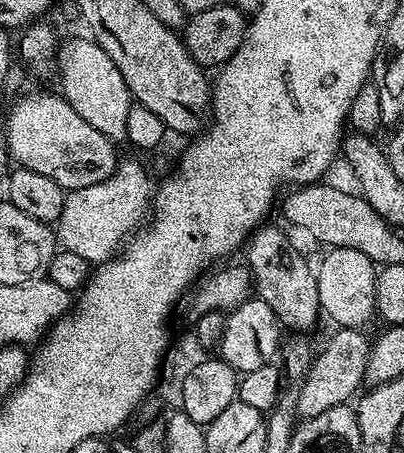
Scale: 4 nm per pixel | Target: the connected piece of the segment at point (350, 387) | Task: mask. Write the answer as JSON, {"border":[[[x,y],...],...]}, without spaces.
{"border":[[[340,327],[335,332],[336,334],[325,343],[324,350],[315,354],[314,364],[303,382],[304,394],[301,395],[300,401],[298,397],[298,413],[301,418],[322,415],[322,411],[330,411],[330,407],[349,404],[353,400],[351,397],[355,398],[361,392],[360,384],[365,384],[368,357],[372,354],[370,337],[368,341],[367,335],[360,329]]]}

